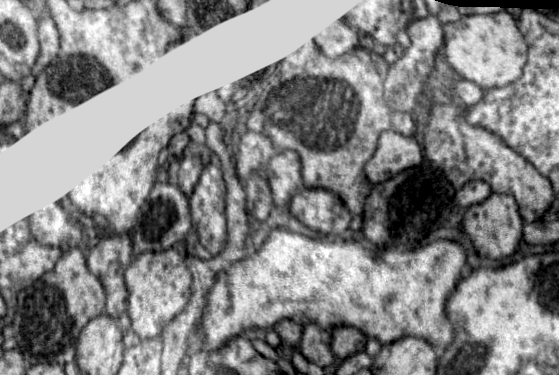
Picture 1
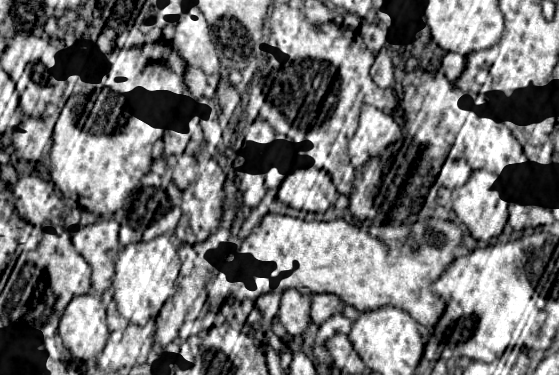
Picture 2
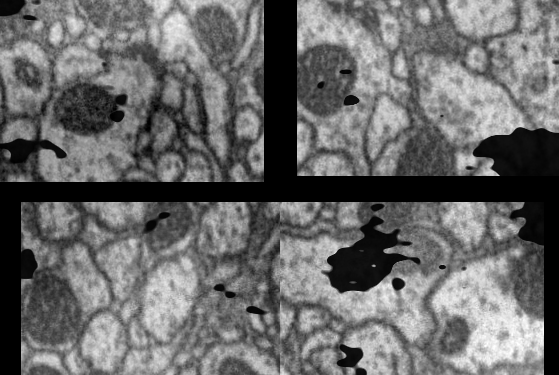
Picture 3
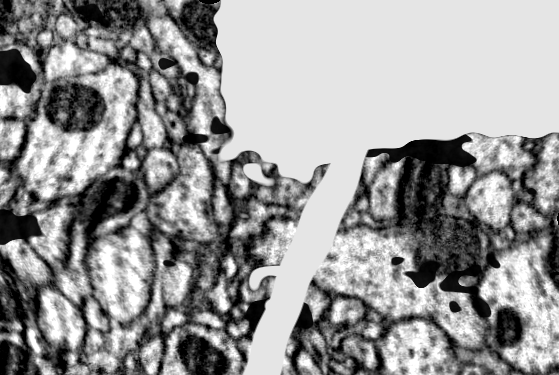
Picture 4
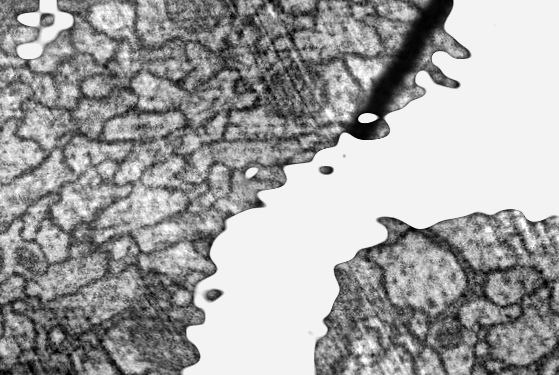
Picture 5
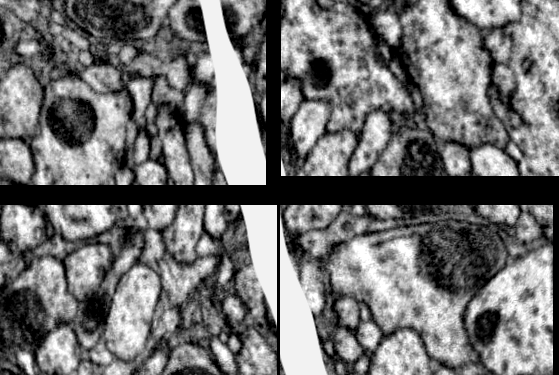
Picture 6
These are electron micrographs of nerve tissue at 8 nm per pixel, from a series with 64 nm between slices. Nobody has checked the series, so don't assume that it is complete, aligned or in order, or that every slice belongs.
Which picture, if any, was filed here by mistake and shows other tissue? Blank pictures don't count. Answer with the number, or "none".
5

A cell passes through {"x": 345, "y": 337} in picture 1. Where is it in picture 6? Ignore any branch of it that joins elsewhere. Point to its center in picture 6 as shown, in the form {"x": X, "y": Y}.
{"x": 347, "y": 311}

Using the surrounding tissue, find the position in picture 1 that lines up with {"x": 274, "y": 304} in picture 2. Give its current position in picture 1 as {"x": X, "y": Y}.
{"x": 293, "y": 330}

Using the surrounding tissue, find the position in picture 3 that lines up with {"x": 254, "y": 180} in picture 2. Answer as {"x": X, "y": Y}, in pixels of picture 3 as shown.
{"x": 238, "y": 174}

